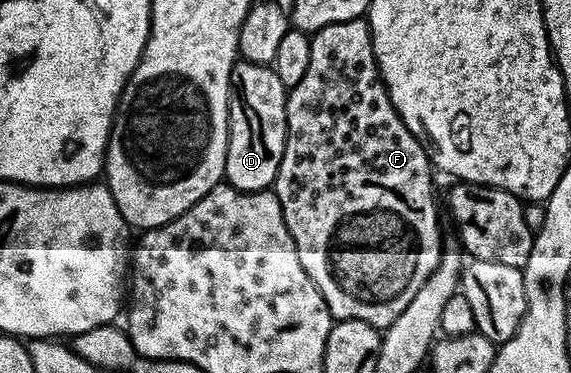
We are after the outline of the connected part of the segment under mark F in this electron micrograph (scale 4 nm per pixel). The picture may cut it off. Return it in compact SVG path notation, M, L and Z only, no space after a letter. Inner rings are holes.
M365 20L332 23L328 27L317 29L310 37L310 46L312 55L308 59L308 71L304 74L304 79L300 79L300 83L296 83L296 87L286 94L286 142L272 191L278 197L284 223L296 243L300 263L304 263L304 271L308 271L312 283L316 283L320 295L326 300L331 318L338 321L363 321L375 327L385 327L398 318L400 311L404 311L404 307L408 307L412 299L416 299L416 291L424 287L428 275L436 271L438 261L442 258L444 240L442 241L442 233L438 230L438 205L434 202L435 174L432 172L432 162L427 146L414 137L412 131L408 131L404 119L400 119L388 95L376 63L370 26Z

